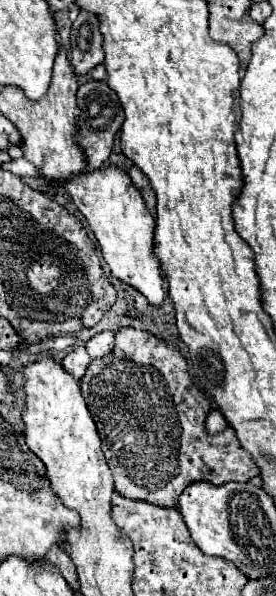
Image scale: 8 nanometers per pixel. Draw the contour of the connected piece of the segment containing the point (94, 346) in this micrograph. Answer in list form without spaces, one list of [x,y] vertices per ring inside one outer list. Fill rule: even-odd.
[[[110,330],[100,332],[86,342],[86,352],[92,358],[102,358],[102,356],[110,354],[112,348],[114,348],[114,332],[110,332]]]

